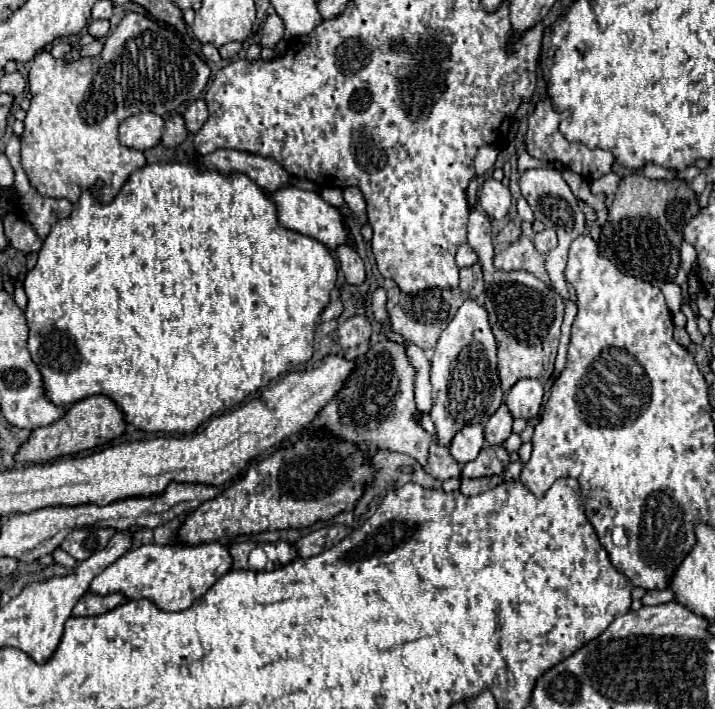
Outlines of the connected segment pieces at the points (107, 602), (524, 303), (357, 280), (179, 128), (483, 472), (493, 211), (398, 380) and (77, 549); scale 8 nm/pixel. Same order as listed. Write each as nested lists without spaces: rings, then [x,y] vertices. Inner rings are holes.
[[[84,594],[78,604],[72,610],[72,616],[98,616],[114,610],[116,606],[124,604],[126,598],[120,594],[110,594],[110,596],[94,596],[94,594]]]
[[[476,208],[470,210],[468,244],[478,254],[484,272],[484,308],[488,310],[490,326],[498,342],[498,378],[502,390],[508,392],[522,378],[548,380],[554,370],[560,340],[560,326],[564,316],[562,296],[542,280],[536,280],[536,276],[530,272],[500,272],[492,266],[490,220],[482,210]]]
[[[340,246],[338,250],[338,260],[340,260],[340,268],[346,276],[346,282],[352,284],[352,286],[360,286],[366,278],[366,272],[364,272],[364,262],[362,258],[356,254],[354,248],[350,246]]]
[[[174,114],[166,120],[164,124],[164,134],[162,134],[162,144],[166,148],[174,148],[174,146],[180,146],[184,140],[186,140],[188,132],[184,128],[184,120],[180,114]]]
[[[484,446],[476,460],[464,464],[464,478],[482,478],[482,476],[502,476],[510,464],[510,454],[502,446]]]
[[[488,178],[482,188],[480,188],[480,196],[478,196],[478,202],[482,206],[482,210],[494,218],[494,220],[502,220],[510,206],[512,206],[512,196],[510,196],[510,190],[508,186],[504,186],[502,182],[494,180],[494,178]]]
[[[384,338],[362,356],[362,364],[356,372],[352,372],[348,384],[312,424],[340,436],[342,440],[354,442],[364,450],[374,452],[378,448],[388,448],[404,452],[426,466],[432,436],[416,420],[412,420],[414,412],[414,368],[404,354],[404,346]]]
[[[80,528],[72,530],[64,542],[60,544],[62,550],[72,554],[76,560],[88,560],[92,554],[106,548],[110,538],[114,536],[114,528]]]

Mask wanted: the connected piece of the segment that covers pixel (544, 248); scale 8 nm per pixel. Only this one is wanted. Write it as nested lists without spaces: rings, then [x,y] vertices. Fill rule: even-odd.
[[[546,228],[546,230],[542,230],[542,232],[538,232],[536,236],[534,236],[534,246],[544,254],[544,252],[550,252],[552,248],[556,248],[556,244],[558,244],[558,236],[556,236],[556,232],[552,230],[552,228]]]

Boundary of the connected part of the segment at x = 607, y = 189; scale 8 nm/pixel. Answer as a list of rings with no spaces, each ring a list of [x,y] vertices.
[[[610,172],[610,174],[602,176],[600,180],[594,180],[594,182],[590,184],[590,190],[592,190],[592,194],[606,194],[606,196],[612,196],[612,194],[616,192],[616,188],[618,188],[618,182],[620,182],[620,178]]]

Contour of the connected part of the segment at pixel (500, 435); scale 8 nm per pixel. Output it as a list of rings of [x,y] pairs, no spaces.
[[[502,404],[484,426],[486,442],[488,444],[504,444],[504,440],[512,434],[512,422],[514,422],[514,418],[512,418],[508,406]]]

